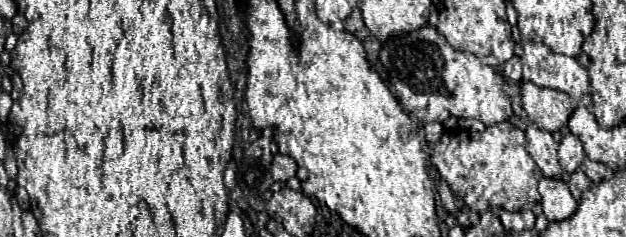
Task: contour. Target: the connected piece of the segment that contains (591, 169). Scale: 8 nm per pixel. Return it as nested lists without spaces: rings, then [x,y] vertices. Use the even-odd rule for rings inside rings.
[[[584,160],[582,162],[582,166],[580,166],[580,170],[594,182],[594,184],[598,184],[602,178],[604,178],[604,172],[606,172],[606,166],[604,164],[600,164],[600,162],[592,162],[592,160]]]

